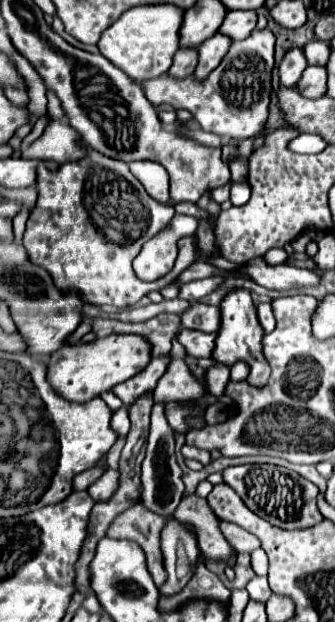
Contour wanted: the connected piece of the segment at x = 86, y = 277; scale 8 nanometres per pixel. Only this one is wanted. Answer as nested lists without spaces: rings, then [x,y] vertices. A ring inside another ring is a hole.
[[[89,150],[89,156],[77,162],[61,164],[57,172],[49,172],[43,166],[37,172],[37,186],[39,186],[39,198],[37,206],[31,212],[27,220],[27,230],[23,236],[23,246],[29,254],[29,260],[43,270],[49,272],[53,278],[53,284],[67,294],[79,294],[83,302],[95,304],[95,306],[117,306],[117,308],[131,308],[135,306],[143,296],[147,296],[153,290],[161,290],[165,284],[175,280],[185,268],[189,268],[195,262],[195,238],[181,238],[177,242],[179,254],[175,260],[175,266],[169,274],[161,276],[153,282],[143,282],[133,272],[131,264],[133,258],[139,254],[141,246],[137,242],[147,242],[153,238],[153,234],[161,232],[165,228],[165,218],[173,218],[173,206],[155,202],[141,182],[129,172],[129,166],[125,162],[107,158],[95,150]]]

